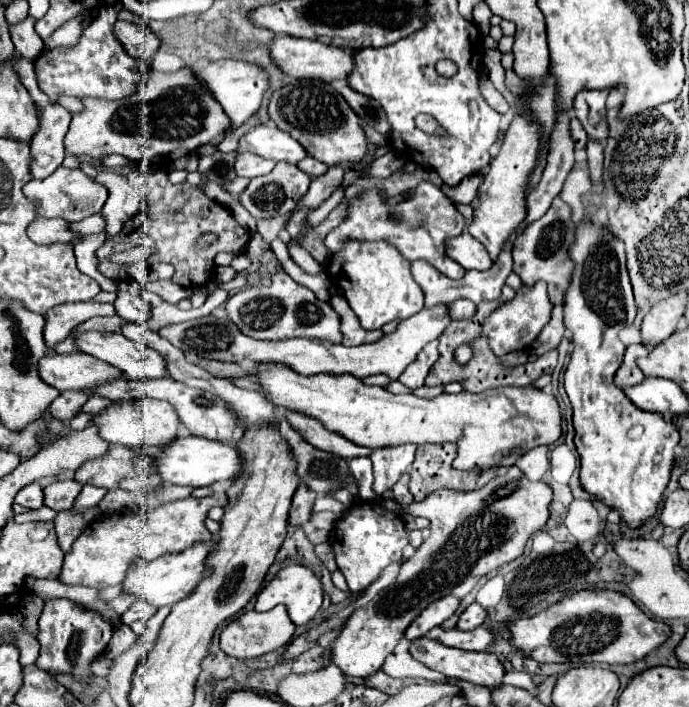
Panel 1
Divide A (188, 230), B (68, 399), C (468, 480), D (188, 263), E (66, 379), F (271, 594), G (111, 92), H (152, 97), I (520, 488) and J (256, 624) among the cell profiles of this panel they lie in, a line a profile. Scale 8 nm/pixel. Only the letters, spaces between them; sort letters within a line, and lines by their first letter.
A D
B
C
E
F
G
H
I
J

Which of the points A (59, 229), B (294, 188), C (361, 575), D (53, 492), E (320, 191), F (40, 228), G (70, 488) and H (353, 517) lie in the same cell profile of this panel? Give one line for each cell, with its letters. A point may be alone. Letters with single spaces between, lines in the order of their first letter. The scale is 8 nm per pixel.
A F
B
C H
D G
E

